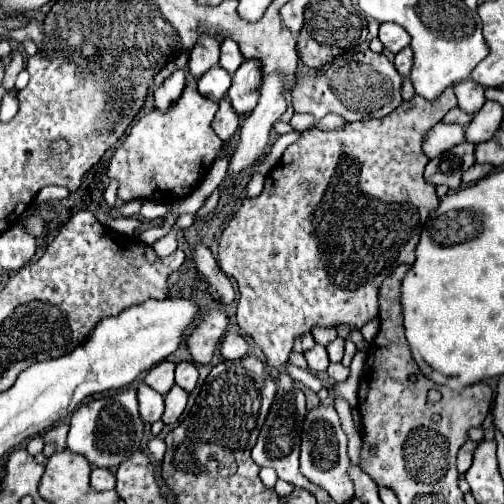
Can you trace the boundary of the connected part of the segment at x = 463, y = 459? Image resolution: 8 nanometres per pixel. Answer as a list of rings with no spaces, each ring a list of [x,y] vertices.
[[[468,440],[468,442],[460,448],[460,452],[458,452],[458,472],[460,472],[460,474],[466,474],[466,470],[472,466],[472,454],[474,454],[476,446],[478,446],[478,442]]]

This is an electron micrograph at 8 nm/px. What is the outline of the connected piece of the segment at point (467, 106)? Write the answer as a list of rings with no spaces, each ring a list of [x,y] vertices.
[[[470,78],[464,80],[464,82],[458,82],[454,86],[454,92],[456,92],[456,98],[458,98],[458,108],[468,112],[468,114],[476,114],[482,108],[482,104],[486,102],[484,86],[472,82]]]

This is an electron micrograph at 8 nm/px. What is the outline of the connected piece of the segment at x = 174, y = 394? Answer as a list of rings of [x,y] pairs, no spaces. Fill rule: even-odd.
[[[176,384],[170,388],[170,392],[166,394],[166,410],[162,414],[162,422],[164,424],[174,424],[180,414],[184,412],[188,402],[188,392],[184,392],[182,388],[178,388]]]

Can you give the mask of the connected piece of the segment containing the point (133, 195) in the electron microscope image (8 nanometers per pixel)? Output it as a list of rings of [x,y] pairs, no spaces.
[[[192,81],[186,83],[180,100],[176,102],[176,106],[170,112],[162,114],[158,110],[152,110],[150,114],[140,118],[130,128],[128,136],[116,148],[114,156],[108,162],[106,174],[108,174],[108,178],[118,180],[118,198],[124,203],[130,202],[130,200],[154,200],[154,202],[170,204],[170,202],[176,202],[178,198],[188,196],[204,180],[214,158],[218,156],[218,152],[224,146],[224,142],[216,136],[216,132],[210,126],[216,110],[218,110],[218,104],[202,98],[198,94],[196,81]]]

